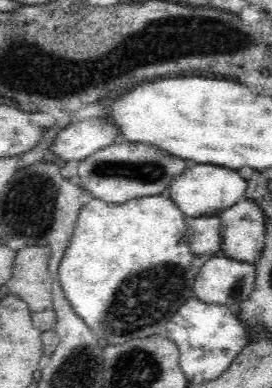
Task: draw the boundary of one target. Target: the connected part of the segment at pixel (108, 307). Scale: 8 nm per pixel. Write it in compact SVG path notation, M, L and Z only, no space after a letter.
M167 193L111 203L92 198L81 207L74 232L58 266L58 281L67 300L90 327L94 336L105 338L109 345L159 335L168 338L166 324L194 296L192 286L197 271L191 265L195 255L183 241L186 233L184 214Z

